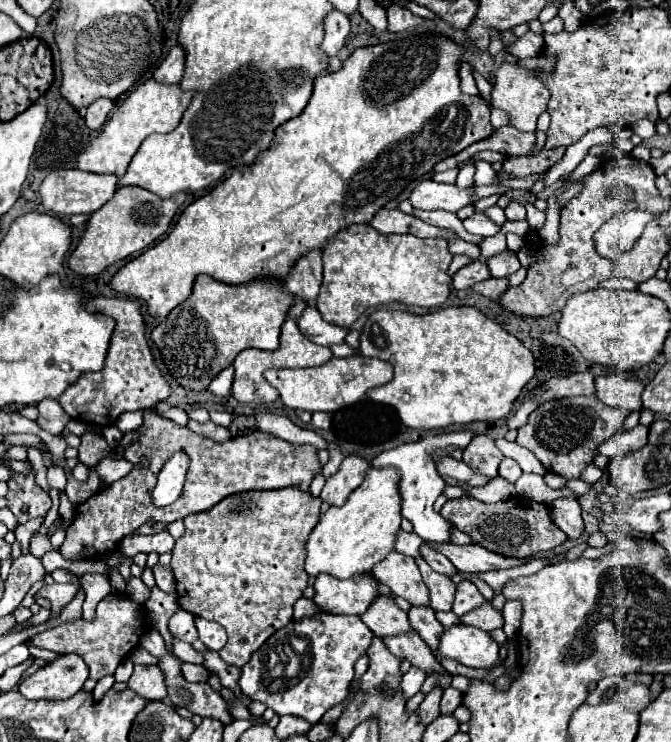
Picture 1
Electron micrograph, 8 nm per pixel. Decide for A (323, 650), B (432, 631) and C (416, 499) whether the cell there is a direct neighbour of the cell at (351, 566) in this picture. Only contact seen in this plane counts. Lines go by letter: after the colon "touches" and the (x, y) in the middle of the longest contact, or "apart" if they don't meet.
A: apart
B: apart
C: touches (397, 485)

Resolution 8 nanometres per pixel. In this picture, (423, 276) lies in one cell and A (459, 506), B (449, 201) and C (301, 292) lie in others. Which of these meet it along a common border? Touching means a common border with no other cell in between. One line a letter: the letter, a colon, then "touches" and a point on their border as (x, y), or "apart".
A: apart
B: apart
C: touches (323, 277)

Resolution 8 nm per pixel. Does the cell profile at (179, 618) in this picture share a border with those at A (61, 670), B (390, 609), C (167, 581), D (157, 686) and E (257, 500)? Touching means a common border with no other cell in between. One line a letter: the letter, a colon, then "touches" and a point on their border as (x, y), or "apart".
A: apart
B: apart
C: apart
D: apart
E: touches (187, 611)

